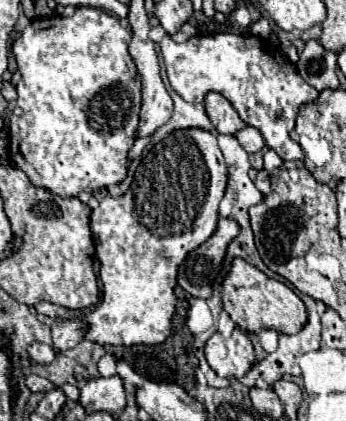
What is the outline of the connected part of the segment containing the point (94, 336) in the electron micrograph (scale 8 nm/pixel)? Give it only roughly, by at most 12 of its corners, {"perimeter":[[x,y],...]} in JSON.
{"perimeter":[[173,132],[91,212],[101,346],[161,344],[227,168]]}

